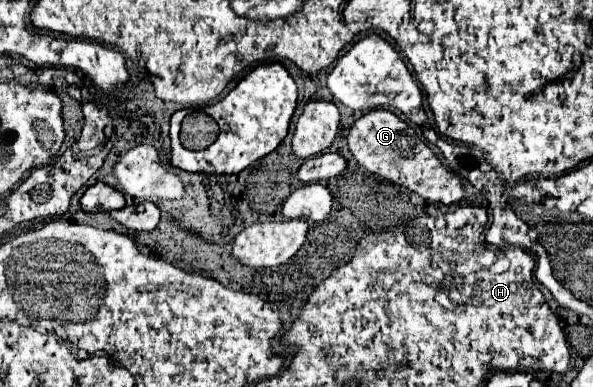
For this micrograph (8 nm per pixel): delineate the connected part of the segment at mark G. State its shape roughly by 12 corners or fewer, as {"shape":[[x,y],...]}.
{"shape":[[388,109],[352,123],[360,167],[450,205],[460,179]]}

